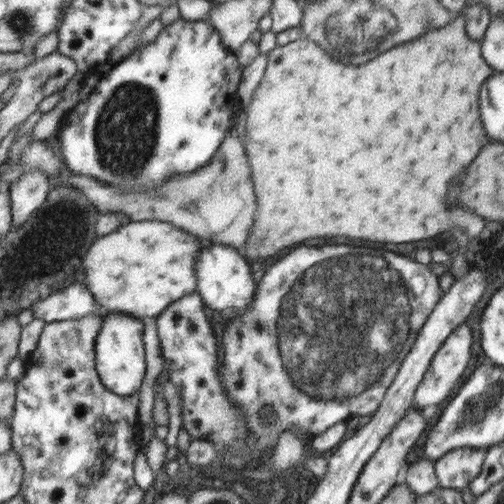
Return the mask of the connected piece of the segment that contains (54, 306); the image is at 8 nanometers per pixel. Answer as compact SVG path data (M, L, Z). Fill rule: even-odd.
M86 282L69 284L65 290L55 292L45 300L33 304L31 310L35 318L45 319L47 323L83 318L91 314L105 320L110 314L110 311L96 300Z

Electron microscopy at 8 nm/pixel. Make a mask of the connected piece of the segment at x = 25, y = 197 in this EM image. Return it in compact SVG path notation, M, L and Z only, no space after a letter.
M42 171L26 173L10 188L13 224L23 227L37 210L47 202L53 189Z

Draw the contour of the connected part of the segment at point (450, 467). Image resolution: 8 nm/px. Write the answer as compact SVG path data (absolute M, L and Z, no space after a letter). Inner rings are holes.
M453 449L434 460L434 473L439 487L463 488L477 476L484 464L486 449Z

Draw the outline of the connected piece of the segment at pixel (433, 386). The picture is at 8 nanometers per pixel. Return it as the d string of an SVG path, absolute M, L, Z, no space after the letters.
M465 323L457 326L453 329L453 332L449 333L449 336L443 340L441 346L435 351L421 383L417 386L412 400L412 408L421 411L428 411L430 407L437 406L439 402L443 402L453 386L457 384L459 376L463 374L467 362L469 362L469 346L471 346L471 332Z

